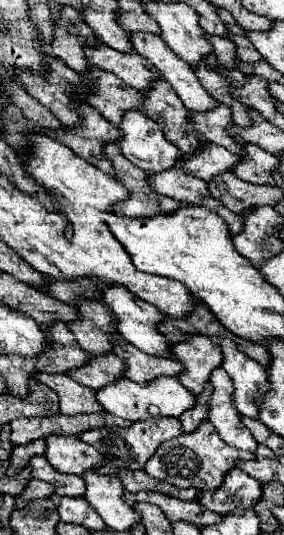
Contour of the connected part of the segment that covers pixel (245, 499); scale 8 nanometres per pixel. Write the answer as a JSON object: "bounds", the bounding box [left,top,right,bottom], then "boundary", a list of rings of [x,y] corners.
{"bounds":[198,467,262,515],"boundary":[[[238,467],[228,471],[228,477],[224,477],[224,485],[220,489],[212,491],[200,491],[198,501],[220,515],[230,513],[232,509],[252,509],[252,505],[260,499],[262,495],[262,485],[260,481],[248,477],[244,471]]]}

